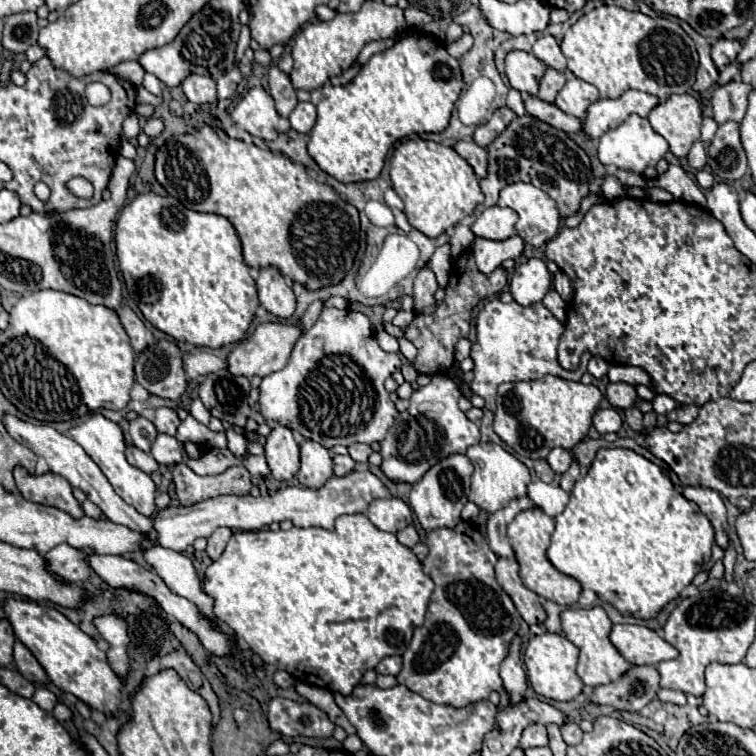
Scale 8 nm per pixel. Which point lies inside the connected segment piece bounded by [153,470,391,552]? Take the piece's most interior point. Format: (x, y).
(179, 527)

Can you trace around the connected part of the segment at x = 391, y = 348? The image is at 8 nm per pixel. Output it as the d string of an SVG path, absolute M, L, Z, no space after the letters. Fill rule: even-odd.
M385 330L377 333L376 339L386 352L398 352L399 344L395 337L389 335Z

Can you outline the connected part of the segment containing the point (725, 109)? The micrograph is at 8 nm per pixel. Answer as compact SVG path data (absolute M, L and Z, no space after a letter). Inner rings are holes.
M727 82L723 86L717 86L713 94L713 118L717 124L723 124L727 120L741 122L747 110L747 96L753 88L745 82Z

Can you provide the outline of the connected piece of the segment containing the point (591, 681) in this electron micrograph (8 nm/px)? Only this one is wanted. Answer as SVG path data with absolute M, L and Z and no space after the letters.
M595 606L591 610L581 610L581 608L565 610L561 614L561 624L563 624L565 636L581 650L577 674L583 680L583 684L597 688L601 684L609 684L613 680L619 680L631 668L631 664L621 656L621 652L617 652L617 648L609 640L609 632L611 632L613 624L601 606Z

